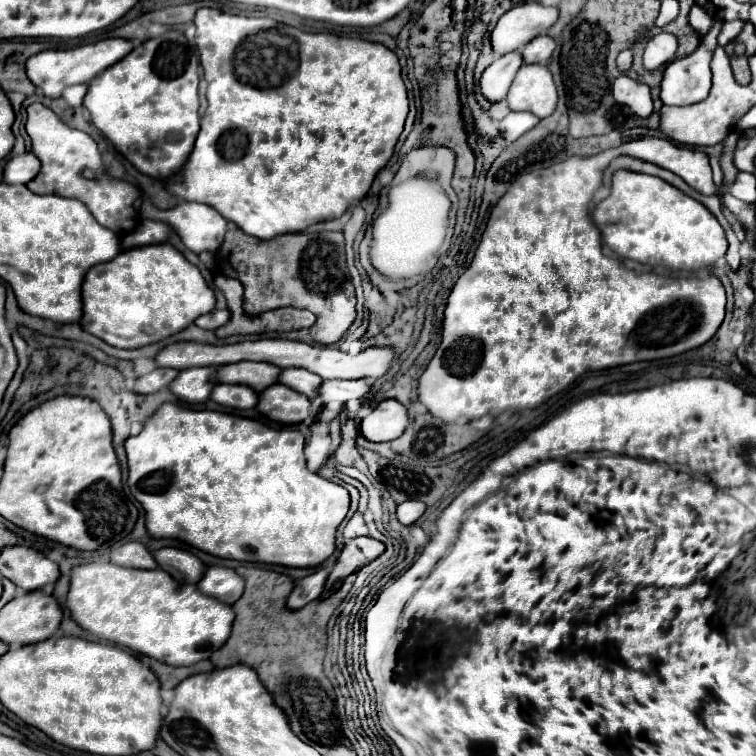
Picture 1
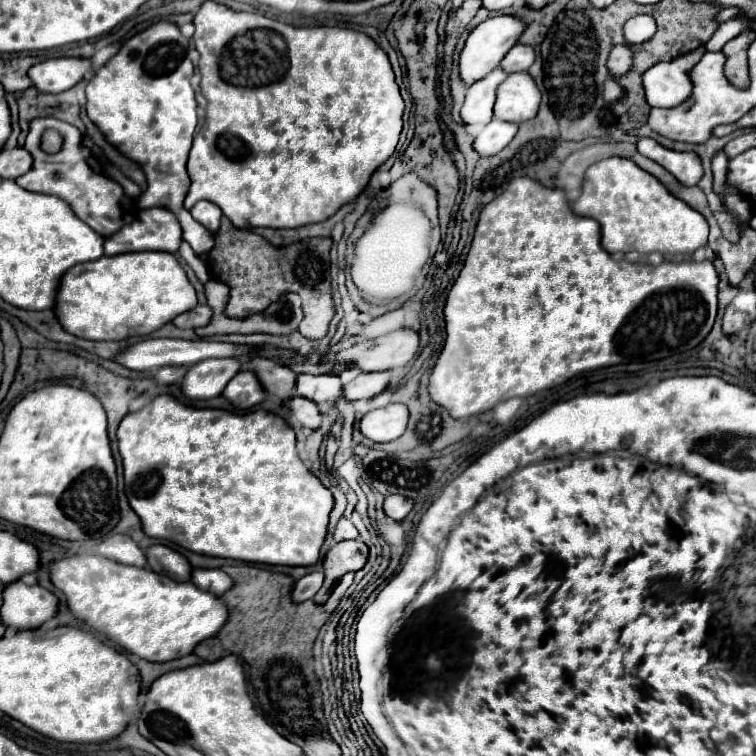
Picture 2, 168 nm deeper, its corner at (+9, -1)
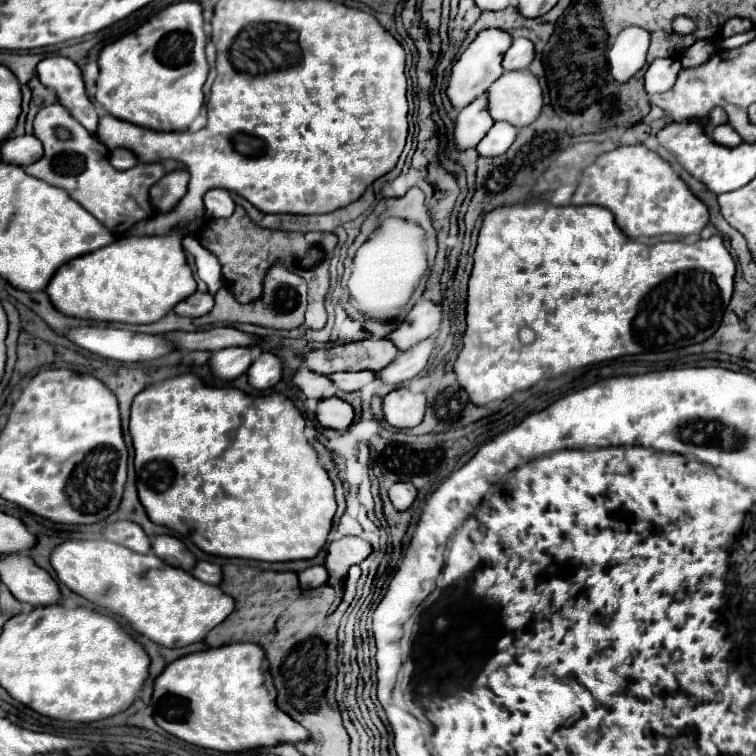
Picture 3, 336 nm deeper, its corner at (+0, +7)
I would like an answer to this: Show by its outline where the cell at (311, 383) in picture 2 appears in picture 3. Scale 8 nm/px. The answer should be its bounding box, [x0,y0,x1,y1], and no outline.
[331,371,377,391]

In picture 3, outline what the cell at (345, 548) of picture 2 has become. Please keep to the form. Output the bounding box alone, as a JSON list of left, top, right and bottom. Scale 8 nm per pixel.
[325,537,373,589]

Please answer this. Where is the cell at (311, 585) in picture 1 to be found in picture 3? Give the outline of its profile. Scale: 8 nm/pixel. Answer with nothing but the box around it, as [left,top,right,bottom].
[299,565,327,589]

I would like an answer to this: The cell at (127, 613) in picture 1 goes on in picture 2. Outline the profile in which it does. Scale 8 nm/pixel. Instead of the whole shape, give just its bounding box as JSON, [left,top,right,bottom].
[50,555,228,663]

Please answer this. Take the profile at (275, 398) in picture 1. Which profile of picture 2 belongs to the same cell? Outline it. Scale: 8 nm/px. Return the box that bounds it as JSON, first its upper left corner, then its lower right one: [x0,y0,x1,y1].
[282,395,322,429]

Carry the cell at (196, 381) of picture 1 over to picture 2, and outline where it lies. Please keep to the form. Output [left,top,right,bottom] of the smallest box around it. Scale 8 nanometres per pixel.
[180,359,240,399]

